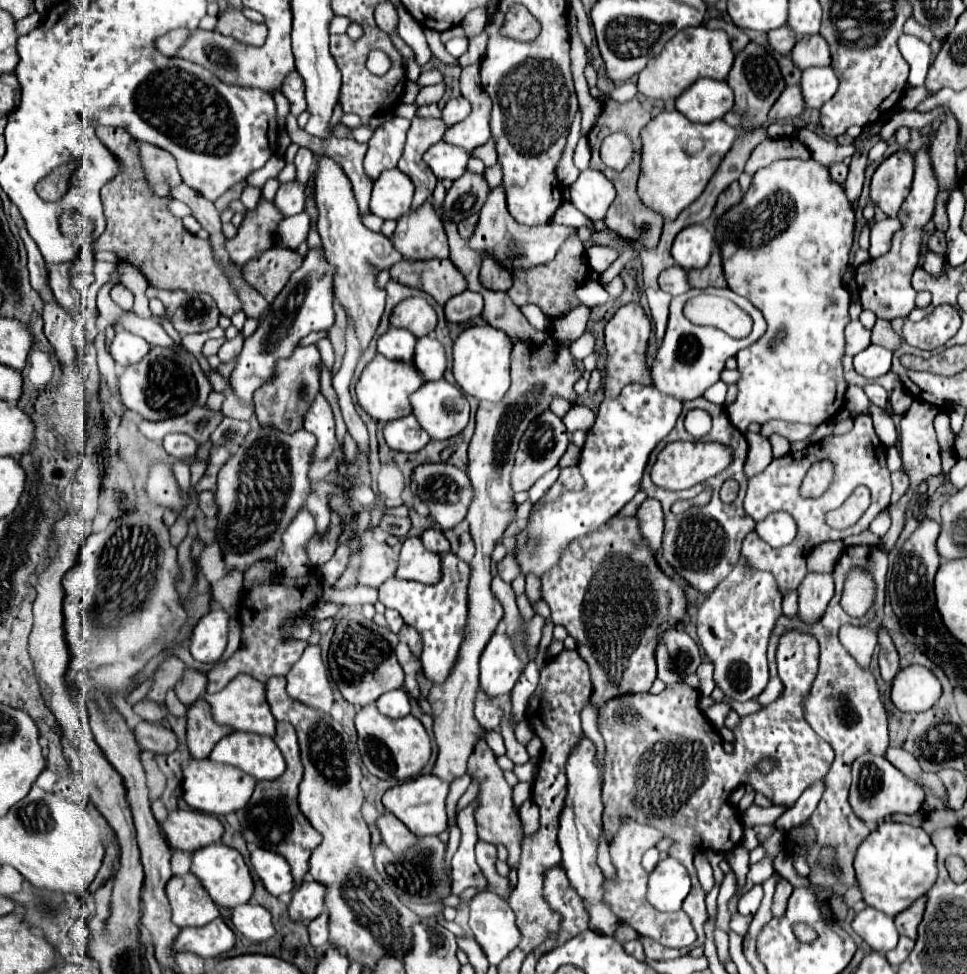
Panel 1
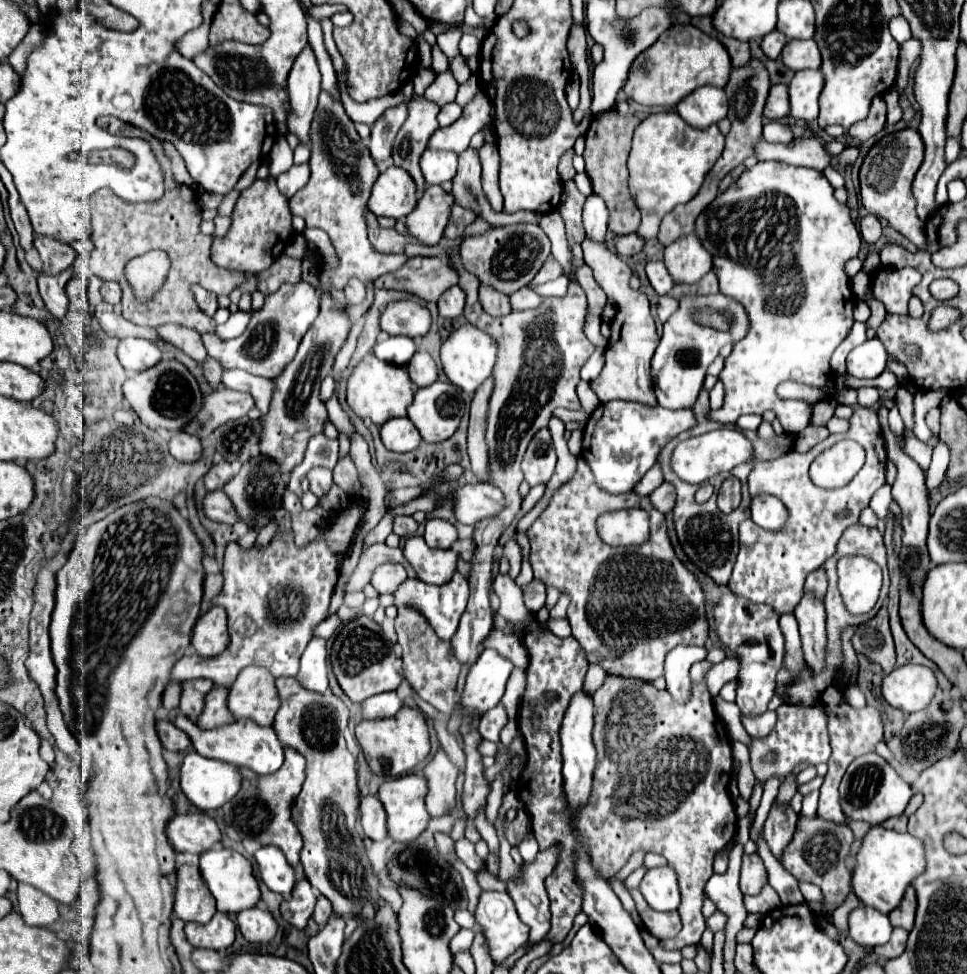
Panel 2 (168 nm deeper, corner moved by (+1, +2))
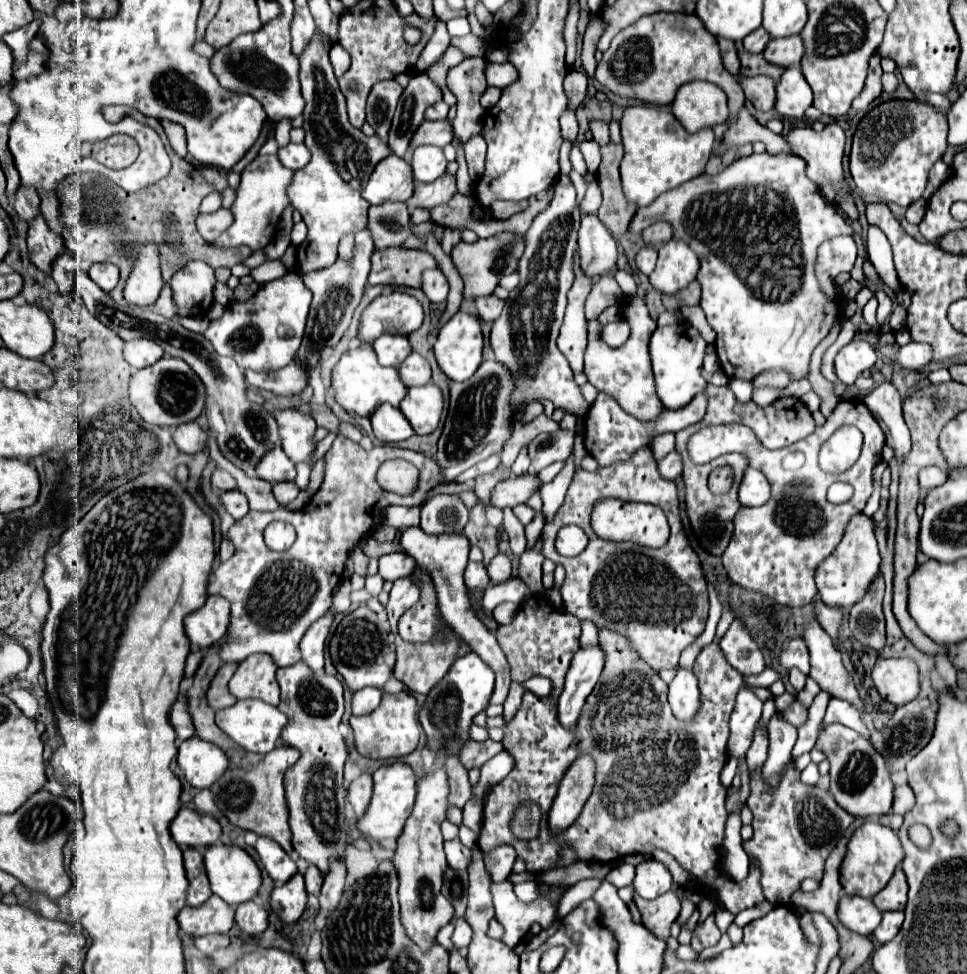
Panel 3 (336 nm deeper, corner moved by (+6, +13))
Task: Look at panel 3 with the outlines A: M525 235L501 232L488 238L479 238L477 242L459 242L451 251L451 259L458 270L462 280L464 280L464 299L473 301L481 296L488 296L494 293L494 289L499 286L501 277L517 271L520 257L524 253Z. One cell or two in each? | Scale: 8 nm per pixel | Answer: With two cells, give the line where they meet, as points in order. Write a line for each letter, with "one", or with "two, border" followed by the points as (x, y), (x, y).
A: one

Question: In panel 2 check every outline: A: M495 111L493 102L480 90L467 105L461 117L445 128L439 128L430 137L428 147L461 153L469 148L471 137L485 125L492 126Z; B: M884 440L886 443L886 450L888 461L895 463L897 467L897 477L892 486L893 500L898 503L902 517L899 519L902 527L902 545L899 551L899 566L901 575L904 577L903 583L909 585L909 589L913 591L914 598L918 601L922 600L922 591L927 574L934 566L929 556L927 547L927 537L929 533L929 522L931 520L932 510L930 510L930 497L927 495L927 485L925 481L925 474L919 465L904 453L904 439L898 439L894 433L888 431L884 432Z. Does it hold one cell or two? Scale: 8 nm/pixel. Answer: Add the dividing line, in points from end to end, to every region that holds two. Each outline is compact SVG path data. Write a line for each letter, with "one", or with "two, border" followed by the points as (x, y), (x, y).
A: one
B: one

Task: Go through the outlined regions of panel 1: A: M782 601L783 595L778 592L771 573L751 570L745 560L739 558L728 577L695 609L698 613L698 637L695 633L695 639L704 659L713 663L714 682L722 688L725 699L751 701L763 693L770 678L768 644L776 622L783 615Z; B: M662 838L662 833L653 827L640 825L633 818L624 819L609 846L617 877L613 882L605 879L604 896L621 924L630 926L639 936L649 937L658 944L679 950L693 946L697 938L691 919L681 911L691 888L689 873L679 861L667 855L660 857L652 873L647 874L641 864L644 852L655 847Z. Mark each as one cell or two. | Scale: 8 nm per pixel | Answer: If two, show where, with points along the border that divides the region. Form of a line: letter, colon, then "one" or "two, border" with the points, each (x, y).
A: one
B: two, border (649, 874), (646, 883), (646, 899), (655, 908), (662, 911), (680, 910)

